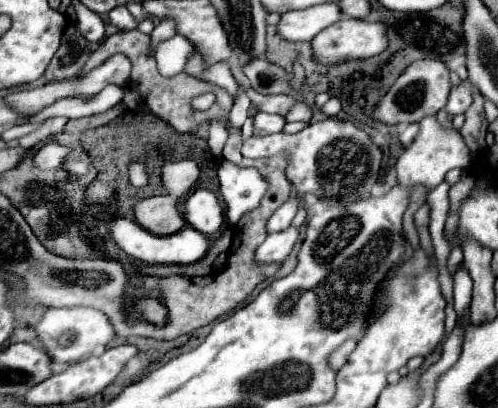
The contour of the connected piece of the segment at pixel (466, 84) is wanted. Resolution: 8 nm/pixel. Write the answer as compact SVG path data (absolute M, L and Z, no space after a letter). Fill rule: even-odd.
M462 81L458 87L452 87L446 111L452 115L466 113L466 109L472 105L472 91L474 91L474 87L470 81Z

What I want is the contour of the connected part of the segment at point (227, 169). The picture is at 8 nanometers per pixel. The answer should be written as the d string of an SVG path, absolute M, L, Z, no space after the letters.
M224 161L218 169L220 191L228 205L228 221L236 225L236 221L258 207L260 199L266 193L266 181L256 169L242 169Z

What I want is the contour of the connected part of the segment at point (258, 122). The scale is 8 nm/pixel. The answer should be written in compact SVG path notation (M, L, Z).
M256 113L252 119L254 119L254 135L256 137L280 133L286 123L282 115L270 115L270 113Z

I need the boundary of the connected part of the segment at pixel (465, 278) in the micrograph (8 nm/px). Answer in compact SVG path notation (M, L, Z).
M460 265L458 271L454 273L454 309L458 313L458 319L470 305L470 299L472 299L472 279L468 275L468 269Z

